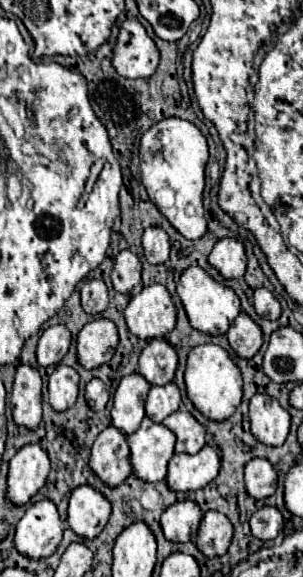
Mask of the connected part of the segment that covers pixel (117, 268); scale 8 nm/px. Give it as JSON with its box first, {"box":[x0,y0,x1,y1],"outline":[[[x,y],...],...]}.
{"box":[112,251,142,293],"outline":[[[122,251],[112,269],[112,285],[116,293],[130,293],[140,283],[142,265],[132,251]]]}

